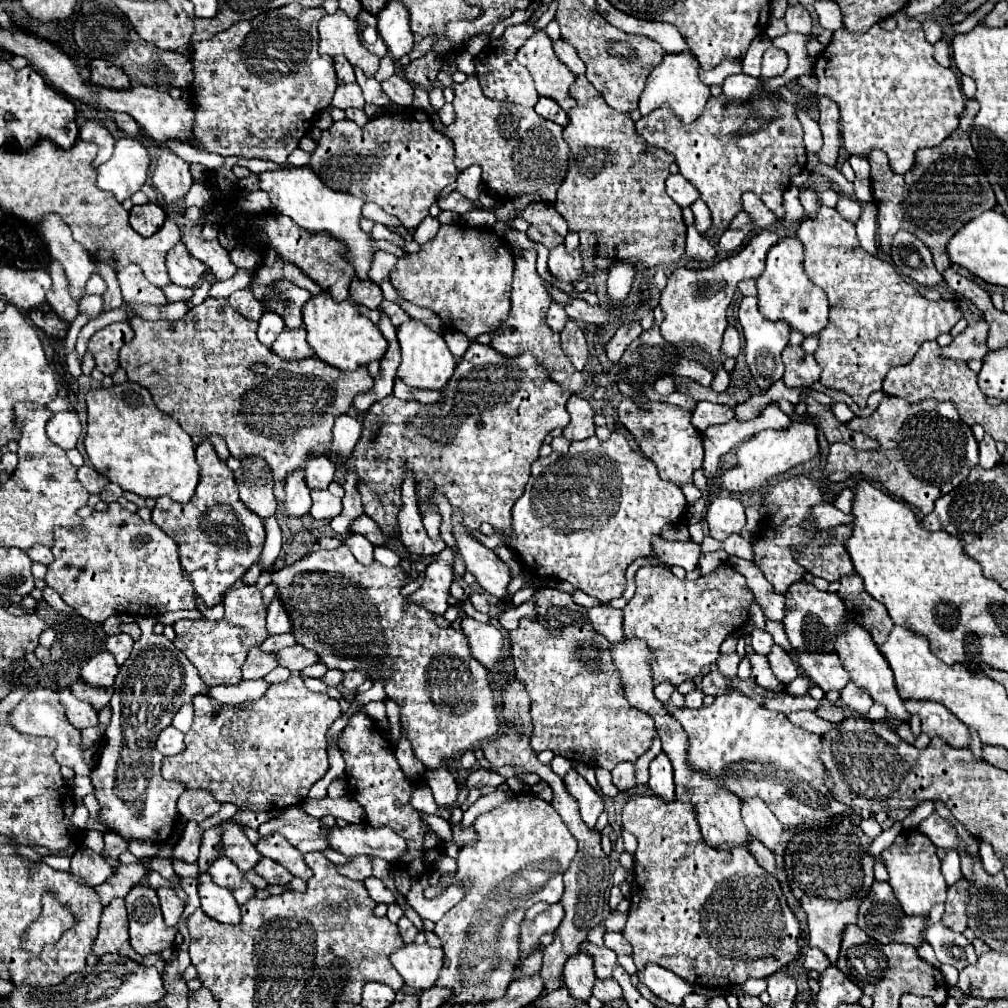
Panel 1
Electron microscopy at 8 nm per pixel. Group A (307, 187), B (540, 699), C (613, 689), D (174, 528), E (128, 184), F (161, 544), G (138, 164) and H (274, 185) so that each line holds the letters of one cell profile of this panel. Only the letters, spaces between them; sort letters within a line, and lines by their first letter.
A H
B C
D
E G
F

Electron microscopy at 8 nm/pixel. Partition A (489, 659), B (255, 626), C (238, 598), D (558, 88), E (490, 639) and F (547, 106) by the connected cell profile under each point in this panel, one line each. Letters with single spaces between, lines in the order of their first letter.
A E
B C
D
F

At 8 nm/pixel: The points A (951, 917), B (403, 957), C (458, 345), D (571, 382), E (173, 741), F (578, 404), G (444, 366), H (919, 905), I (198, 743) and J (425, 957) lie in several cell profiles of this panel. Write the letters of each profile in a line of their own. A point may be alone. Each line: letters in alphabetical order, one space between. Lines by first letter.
A
B J
C
D
E
F
G
H
I

